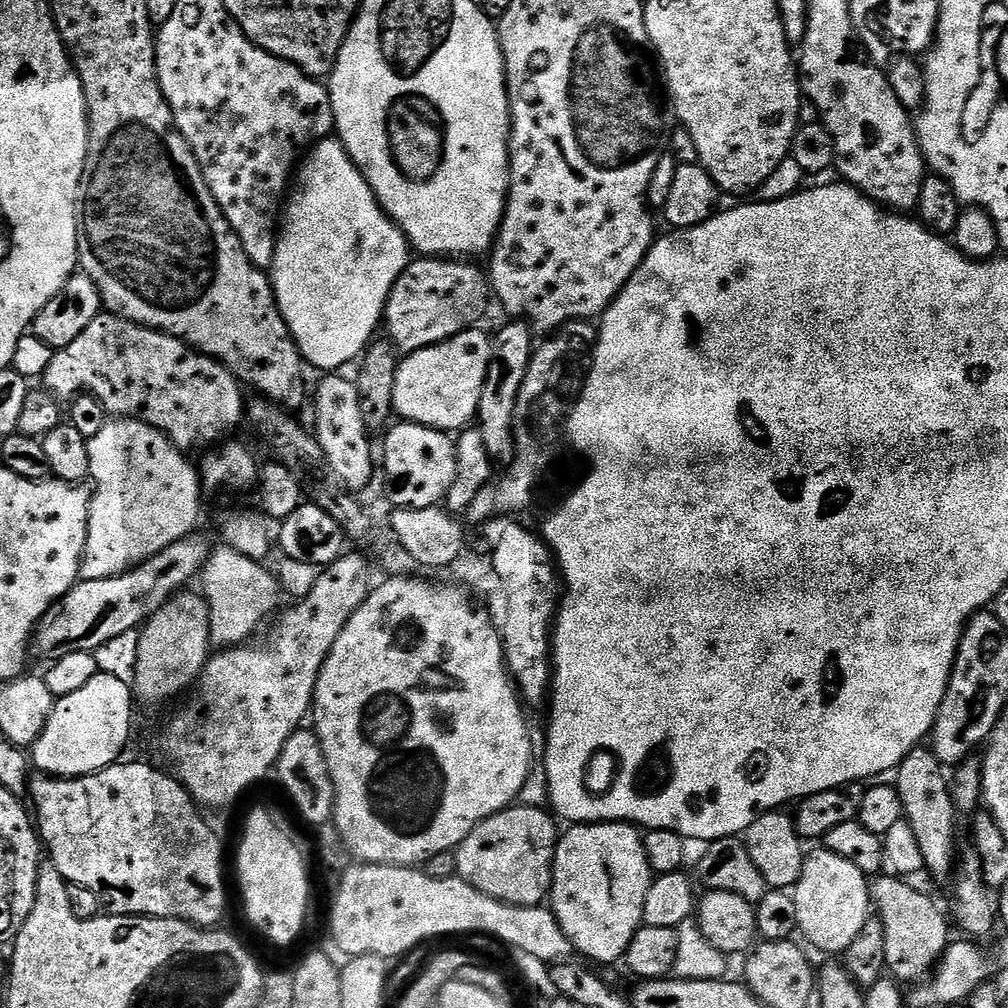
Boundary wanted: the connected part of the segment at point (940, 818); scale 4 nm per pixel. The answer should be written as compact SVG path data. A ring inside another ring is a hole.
M918 746L895 769L894 787L904 807L904 819L908 821L910 830L914 830L914 838L918 838L918 846L922 849L924 867L936 876L944 876L953 871L956 852L956 816L958 809L952 799L950 780L943 776L940 759L931 750Z

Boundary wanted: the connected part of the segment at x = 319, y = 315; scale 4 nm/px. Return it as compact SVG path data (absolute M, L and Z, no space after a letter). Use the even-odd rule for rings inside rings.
M329 138L315 145L303 157L290 188L290 199L283 205L282 227L270 269L280 312L300 347L301 356L311 367L313 364L316 368L328 368L324 370L340 370L343 364L352 359L353 363L363 353L377 335L376 327L381 327L384 305L394 282L410 263L408 252L408 239L385 214L374 190L339 139Z

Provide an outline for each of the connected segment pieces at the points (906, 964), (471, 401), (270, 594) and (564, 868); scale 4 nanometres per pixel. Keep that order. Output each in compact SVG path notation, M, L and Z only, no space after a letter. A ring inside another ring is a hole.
M879 875L869 887L869 899L877 919L883 924L886 943L887 971L897 981L916 986L927 981L950 943L948 922L939 906L926 894L908 885L903 879Z
M479 327L429 348L407 353L396 365L392 407L401 421L425 424L440 432L459 433L477 419L487 368L492 358L492 340Z
M220 546L209 555L204 565L200 582L202 594L210 610L211 645L225 648L245 643L254 627L268 614L277 611L277 604L282 599L282 591L277 577L264 568L263 563L252 560L235 552L227 546ZM276 608L276 609L275 609Z
M628 822L603 824L576 824L556 842L556 857L552 863L552 890L550 907L562 926L566 938L577 953L589 956L600 964L619 961L628 951L634 934L644 924L646 894L654 873L646 858L646 850L639 827Z

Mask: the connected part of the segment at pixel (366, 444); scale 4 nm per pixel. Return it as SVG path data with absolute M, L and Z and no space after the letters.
M328 374L324 381L316 388L316 428L314 435L322 446L326 462L342 478L349 492L360 494L360 491L372 480L372 475L378 468L372 465L372 444L366 422L362 418L360 392L355 383L348 380L344 374Z

